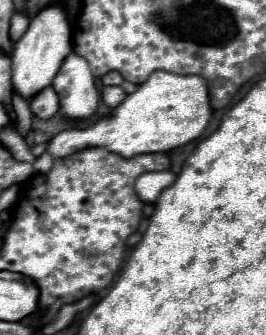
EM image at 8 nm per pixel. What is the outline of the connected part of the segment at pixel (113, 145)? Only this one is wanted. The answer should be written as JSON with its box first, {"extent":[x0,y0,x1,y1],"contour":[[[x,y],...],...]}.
{"extent":[49,70,211,158],"contour":[[[155,70],[143,84],[137,86],[117,108],[87,128],[71,128],[59,132],[49,142],[49,152],[55,158],[75,154],[85,148],[103,148],[121,158],[133,158],[147,152],[169,152],[203,134],[211,118],[207,82],[201,76],[179,76],[165,70]]]}

